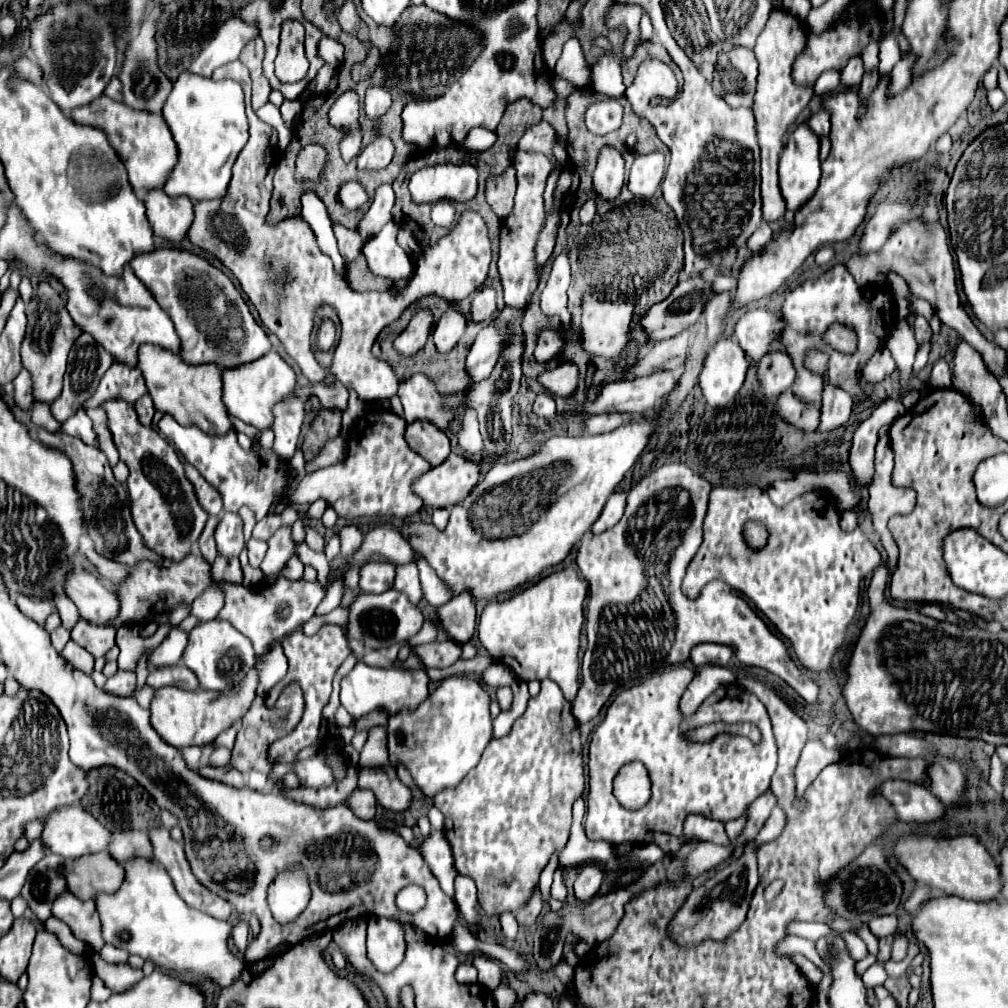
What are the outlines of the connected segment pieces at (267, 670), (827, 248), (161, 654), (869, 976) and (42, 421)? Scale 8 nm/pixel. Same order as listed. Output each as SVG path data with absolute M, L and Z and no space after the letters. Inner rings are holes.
M275 641L269 651L259 657L259 661L255 663L257 671L259 671L259 687L257 687L257 695L263 699L269 689L273 685L277 685L285 675L287 675L287 659L283 655L281 649L281 641Z
M823 245L823 247L819 247L819 251L815 253L815 263L817 263L817 265L827 265L827 263L833 261L833 257L835 257L833 247L831 247L831 245Z
M173 627L169 635L161 641L161 645L149 655L149 665L153 667L169 667L181 661L181 655L187 645L187 633L179 627Z
M879 963L871 965L871 967L863 973L863 983L865 983L867 987L877 987L877 985L883 985L883 983L885 983L885 979L887 979L887 973L885 973L883 965L879 965Z
M33 403L31 407L31 421L51 433L59 431L59 423L55 421L55 417L51 417L51 411L49 411L49 405L37 405Z

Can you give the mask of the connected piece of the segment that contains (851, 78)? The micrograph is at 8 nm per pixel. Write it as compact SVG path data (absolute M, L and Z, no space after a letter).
M853 57L847 63L847 67L841 71L841 85L843 87L857 87L863 79L863 73L865 73L865 69L863 69L861 57Z

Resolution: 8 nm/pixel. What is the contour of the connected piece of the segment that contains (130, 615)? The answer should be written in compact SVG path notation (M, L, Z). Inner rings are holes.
M191 553L187 555L183 561L175 563L165 559L161 565L153 563L153 561L141 561L135 565L135 569L131 571L131 577L117 589L117 597L121 601L121 613L119 617L109 623L109 625L125 625L125 623L145 623L161 613L169 613L171 609L175 609L179 603L189 603L199 597L203 593L203 589L207 589L209 585L213 585L213 577L209 573L209 563L199 555L199 553Z

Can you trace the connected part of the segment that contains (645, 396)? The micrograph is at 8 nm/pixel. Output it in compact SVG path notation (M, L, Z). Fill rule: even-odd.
M657 371L627 381L615 381L603 387L597 401L589 403L587 413L647 413L675 385L671 371Z

